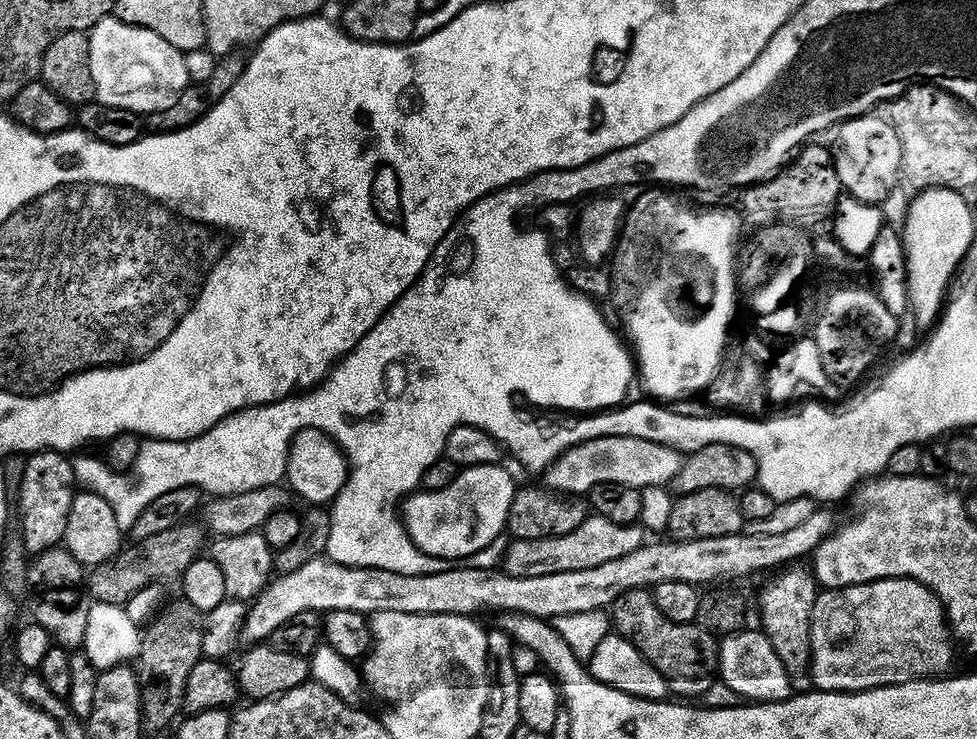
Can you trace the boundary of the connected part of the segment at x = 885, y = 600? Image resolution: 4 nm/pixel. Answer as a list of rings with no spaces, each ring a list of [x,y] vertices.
[[[879,580],[869,584],[855,584],[849,588],[824,590],[817,595],[814,614],[810,621],[812,630],[812,682],[821,692],[869,692],[875,688],[884,688],[884,682],[904,684],[904,678],[911,678],[912,674],[922,674],[925,678],[932,678],[932,668],[936,664],[954,664],[954,642],[946,642],[950,635],[950,625],[944,606],[938,606],[940,598],[925,584],[917,580]]]

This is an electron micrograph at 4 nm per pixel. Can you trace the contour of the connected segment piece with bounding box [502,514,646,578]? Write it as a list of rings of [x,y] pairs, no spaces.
[[[592,514],[578,530],[574,530],[574,534],[545,540],[516,540],[502,568],[508,575],[518,578],[562,574],[574,570],[594,570],[595,567],[606,566],[608,562],[634,554],[639,548],[643,548],[645,543],[646,532],[643,527],[610,522],[604,516]]]

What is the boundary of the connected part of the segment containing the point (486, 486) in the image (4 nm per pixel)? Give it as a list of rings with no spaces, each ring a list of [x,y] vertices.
[[[500,464],[465,468],[459,473],[460,477],[449,488],[440,488],[437,492],[417,491],[407,497],[402,508],[404,527],[408,536],[416,543],[417,548],[426,556],[445,562],[468,562],[471,556],[484,552],[500,535],[505,535],[510,518],[512,503],[516,498],[518,484],[512,481],[510,473]]]

